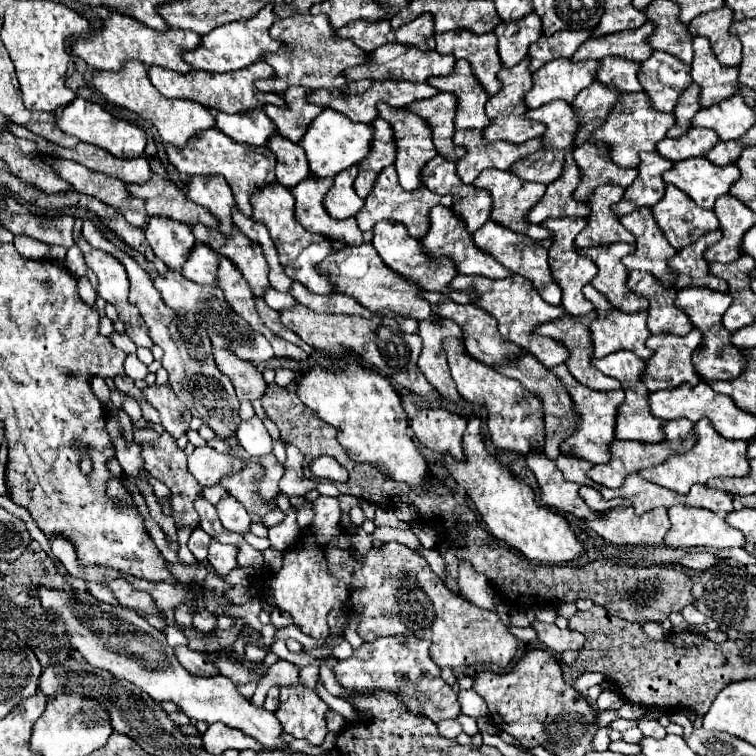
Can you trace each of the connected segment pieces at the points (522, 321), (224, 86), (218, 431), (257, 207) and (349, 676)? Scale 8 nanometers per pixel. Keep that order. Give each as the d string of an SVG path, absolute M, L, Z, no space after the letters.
M512 274L508 278L502 278L502 280L492 280L492 278L486 278L486 276L456 276L452 282L450 282L450 288L454 290L462 290L462 292L472 292L472 294L478 294L478 308L486 310L490 316L496 318L498 322L498 330L500 330L500 336L516 346L520 346L522 350L530 352L532 356L536 356L538 362L542 362L546 368L552 368L556 364L562 364L566 362L568 358L568 350L554 342L552 338L548 336L538 336L538 334L532 334L536 324L542 324L542 322L548 322L548 320L556 320L564 314L564 308L562 306L548 306L540 294L534 290L534 286L524 280L522 276L518 274Z
M264 60L254 62L254 66L246 66L246 70L216 73L202 70L190 70L188 74L178 74L174 70L166 70L162 66L150 66L148 68L148 78L154 84L154 88L164 94L166 98L186 98L194 100L210 110L220 110L226 114L238 114L246 110L260 108L264 104L274 104L274 106L286 106L280 94L270 94L270 92L260 92L256 90L254 82L260 78L272 78L274 70L268 66Z
M84 220L82 236L90 246L104 250L104 252L110 252L112 256L116 256L126 266L128 276L130 276L130 302L134 302L138 306L144 322L150 328L150 338L154 340L154 344L164 350L162 366L168 370L170 386L176 392L176 396L182 400L182 404L194 416L202 418L202 422L206 426L210 426L218 438L226 440L226 438L234 436L238 422L240 422L240 416L238 416L240 402L236 400L232 382L216 368L210 338L208 338L206 330L202 330L202 326L198 326L194 314L168 308L162 302L160 292L154 288L150 274L144 268L140 268L130 256L126 256L122 250L118 250L112 242L108 242L90 220Z
M272 184L272 186L264 186L262 190L254 192L252 194L252 220L262 222L270 230L270 236L272 236L278 256L280 256L280 264L292 280L304 284L310 292L316 292L316 294L332 294L334 292L334 286L330 286L330 282L326 282L326 278L322 278L316 270L316 264L322 262L328 254L332 254L334 248L328 242L328 238L308 232L296 222L294 196L290 194L288 188L284 188L280 184Z
M384 636L374 642L364 642L360 648L354 648L354 654L346 660L338 660L332 668L338 682L344 688L360 692L386 690L398 696L410 708L412 714L424 714L434 723L446 719L455 719L460 714L460 704L452 688L442 680L440 668L428 654L430 640L416 636Z

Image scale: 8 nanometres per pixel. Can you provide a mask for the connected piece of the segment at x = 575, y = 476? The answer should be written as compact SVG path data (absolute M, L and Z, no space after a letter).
M558 456L556 460L558 470L564 474L566 480L582 484L582 486L596 486L594 482L590 482L590 478L586 478L586 472L592 468L590 462L586 460L578 460L578 458L566 458L566 456Z

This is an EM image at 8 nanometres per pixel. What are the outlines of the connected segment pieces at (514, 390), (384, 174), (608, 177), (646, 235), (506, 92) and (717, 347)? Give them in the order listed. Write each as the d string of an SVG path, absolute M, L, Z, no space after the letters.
M448 338L444 342L444 350L448 354L448 366L452 372L452 378L458 386L458 392L472 404L478 404L488 414L488 434L496 448L512 450L522 456L530 454L532 450L544 448L544 422L542 422L542 404L540 400L530 394L518 380L506 378L498 372L494 372L490 366L484 366L482 362L470 358L464 350L462 342L456 342L454 338Z
M386 166L386 168L378 174L378 178L376 178L376 182L374 182L374 188L372 188L370 194L364 198L362 210L360 210L354 218L356 218L358 228L360 228L362 232L374 228L374 224L380 222L380 220L400 222L400 224L406 226L408 234L418 240L418 238L422 238L422 236L426 234L426 230L428 230L428 212L430 212L430 208L436 206L436 204L450 206L450 202L452 202L452 196L432 194L432 192L426 190L424 186L418 186L418 190L412 190L412 192L406 192L406 190L398 188L398 176L396 176L394 166Z
M582 144L574 150L574 160L580 168L582 182L578 190L574 190L576 200L588 200L592 190L602 184L616 184L620 188L630 186L634 178L638 176L638 170L634 168L618 168L610 158L604 154L604 150L598 144Z
M638 208L620 218L620 224L634 234L634 254L622 258L622 264L628 270L640 270L652 274L656 280L670 288L674 284L674 276L668 272L666 262L676 254L676 250L666 242L662 230L658 228L650 208Z
M524 58L514 68L502 68L498 72L498 80L502 82L502 90L486 102L486 114L490 118L490 126L482 132L482 138L486 138L486 142L506 140L506 142L514 142L514 144L522 144L530 138L540 138L540 134L544 132L544 124L528 122L524 118L524 112L526 112L524 94L532 88L532 74L528 70L528 58Z
M686 286L676 292L676 302L674 302L684 314L688 314L690 322L702 332L702 348L700 352L694 350L694 366L698 374L710 380L732 380L736 374L742 372L746 360L742 358L742 352L732 346L730 342L730 332L722 326L722 314L728 310L732 304L732 298L724 292L714 292L708 288L696 288L696 286Z

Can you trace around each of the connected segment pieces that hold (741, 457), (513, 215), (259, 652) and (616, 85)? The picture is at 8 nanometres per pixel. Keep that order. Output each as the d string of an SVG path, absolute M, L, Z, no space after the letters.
M702 418L696 426L694 432L698 434L696 444L682 452L682 454L672 454L666 462L654 466L654 468L644 468L638 474L648 480L654 482L658 486L670 488L678 494L686 494L690 490L692 484L706 484L710 478L716 476L746 476L750 472L750 464L746 458L746 442L744 440L726 440L722 438L706 418Z
M486 168L482 170L482 174L472 182L474 188L480 190L488 190L492 196L492 212L490 212L490 220L494 220L500 226L506 226L510 230L514 230L516 234L524 234L530 236L532 240L546 240L550 238L550 232L538 224L528 224L526 222L526 210L530 210L530 206L534 206L538 202L538 198L544 194L546 184L536 184L536 182L526 182L520 180L518 176L504 172L504 170L496 170L496 168Z
M253 645L245 646L245 655L248 660L253 662L252 668L254 668L254 666L258 666L258 664L260 664L259 662L261 662L266 657L266 654L268 654L267 649L258 648Z
M602 58L600 68L596 72L596 80L602 82L606 88L614 88L618 92L638 92L642 90L636 78L638 66L638 62L622 58Z

